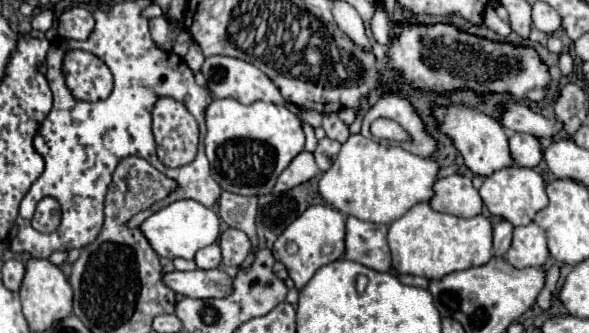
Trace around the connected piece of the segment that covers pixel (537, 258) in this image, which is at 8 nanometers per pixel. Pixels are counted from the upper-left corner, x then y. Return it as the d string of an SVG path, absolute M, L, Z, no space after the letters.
M534 221L528 225L516 227L512 245L506 253L506 259L516 269L542 267L548 259L548 247L546 247L544 231Z

